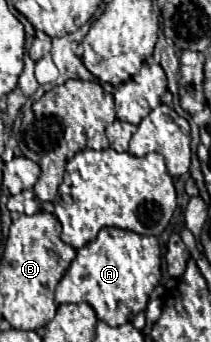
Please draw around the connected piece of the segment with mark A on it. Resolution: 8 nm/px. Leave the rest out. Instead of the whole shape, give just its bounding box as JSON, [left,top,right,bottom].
[55,228,161,326]

